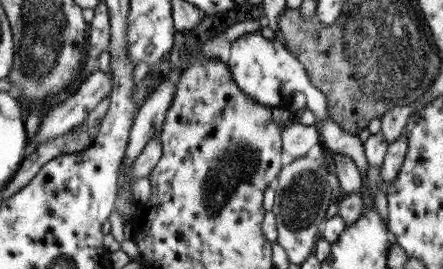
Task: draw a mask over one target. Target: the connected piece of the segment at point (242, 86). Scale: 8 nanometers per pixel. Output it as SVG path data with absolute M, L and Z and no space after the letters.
M253 33L243 34L230 44L226 68L235 86L249 100L273 109L279 107L281 99L290 98L295 92L301 92L304 95L303 99L306 100L305 109L314 114L316 126L327 117L325 96L311 85L303 66L291 52L285 49L280 39L269 41L258 33Z

